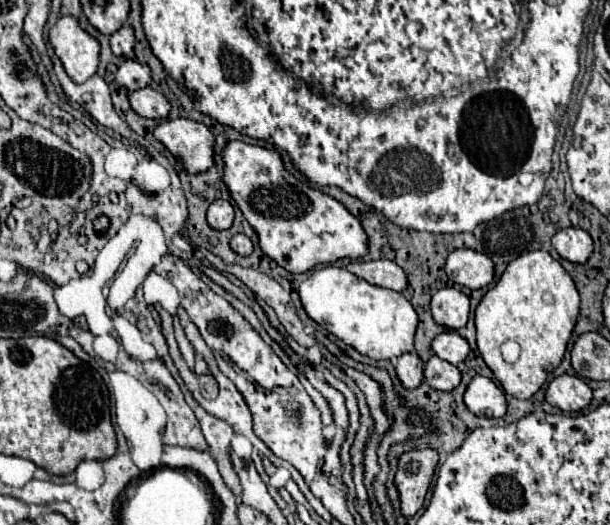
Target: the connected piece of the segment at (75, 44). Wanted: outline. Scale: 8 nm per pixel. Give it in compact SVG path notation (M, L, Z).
M61 17L49 31L49 43L75 83L85 83L99 65L99 43L73 17Z

